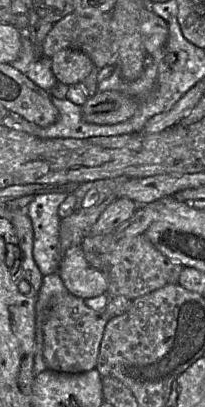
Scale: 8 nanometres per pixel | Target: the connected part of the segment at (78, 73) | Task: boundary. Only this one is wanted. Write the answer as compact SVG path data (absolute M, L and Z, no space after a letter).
M63 49L50 60L52 73L65 85L82 83L95 67L87 54L76 49Z

